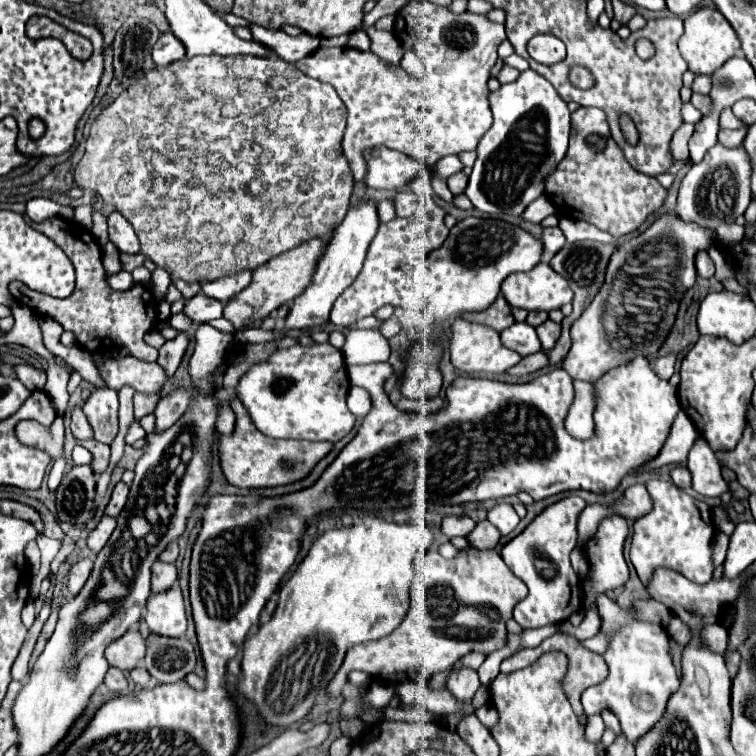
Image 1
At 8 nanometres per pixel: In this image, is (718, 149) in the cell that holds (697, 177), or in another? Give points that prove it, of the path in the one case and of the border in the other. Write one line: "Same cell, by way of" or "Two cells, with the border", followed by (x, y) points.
Same cell, by way of (699, 173), (708, 169)

